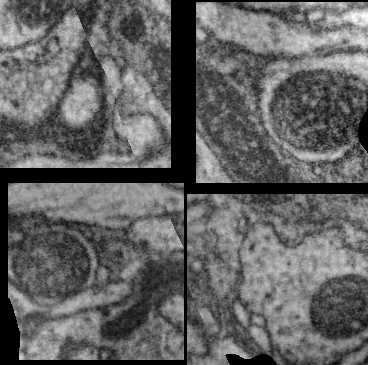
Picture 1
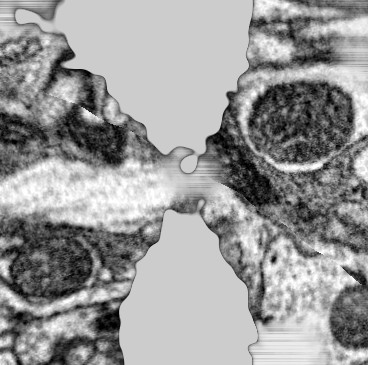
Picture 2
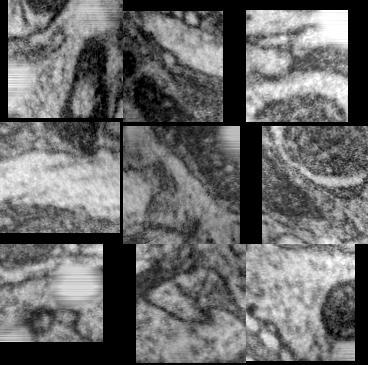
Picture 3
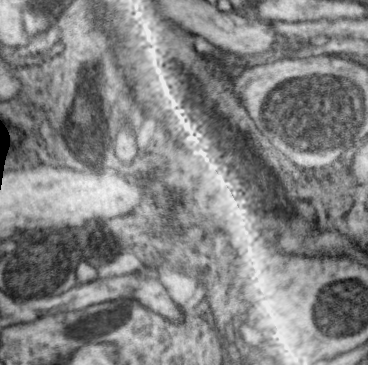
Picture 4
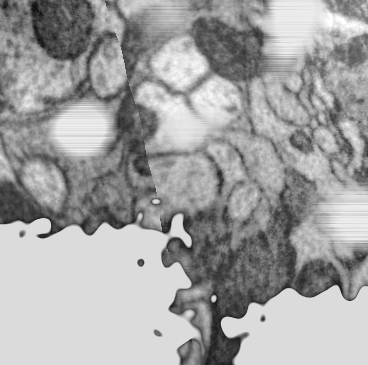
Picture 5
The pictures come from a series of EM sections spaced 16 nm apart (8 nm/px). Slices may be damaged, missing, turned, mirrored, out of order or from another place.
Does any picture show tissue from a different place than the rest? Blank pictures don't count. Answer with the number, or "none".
5

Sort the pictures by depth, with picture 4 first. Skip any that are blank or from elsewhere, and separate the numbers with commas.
4, 3, 2, 1

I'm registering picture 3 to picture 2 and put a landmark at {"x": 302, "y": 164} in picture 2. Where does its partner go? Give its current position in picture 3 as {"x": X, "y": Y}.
{"x": 341, "y": 178}

